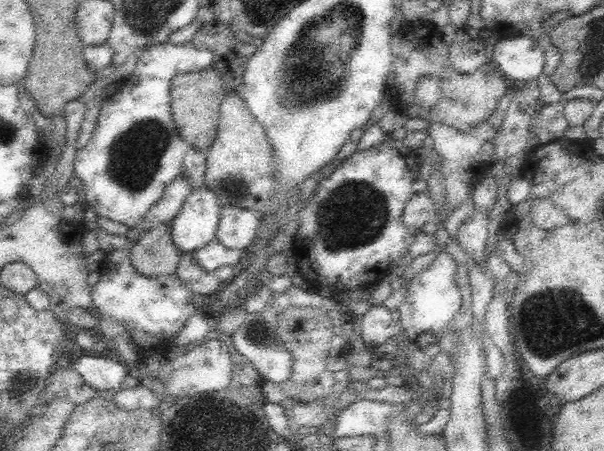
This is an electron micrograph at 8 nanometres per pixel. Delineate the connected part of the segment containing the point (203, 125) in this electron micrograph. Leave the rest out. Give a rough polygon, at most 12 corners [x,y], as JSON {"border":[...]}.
{"border":[[212,66],[172,79],[179,135],[205,152],[229,91]]}

